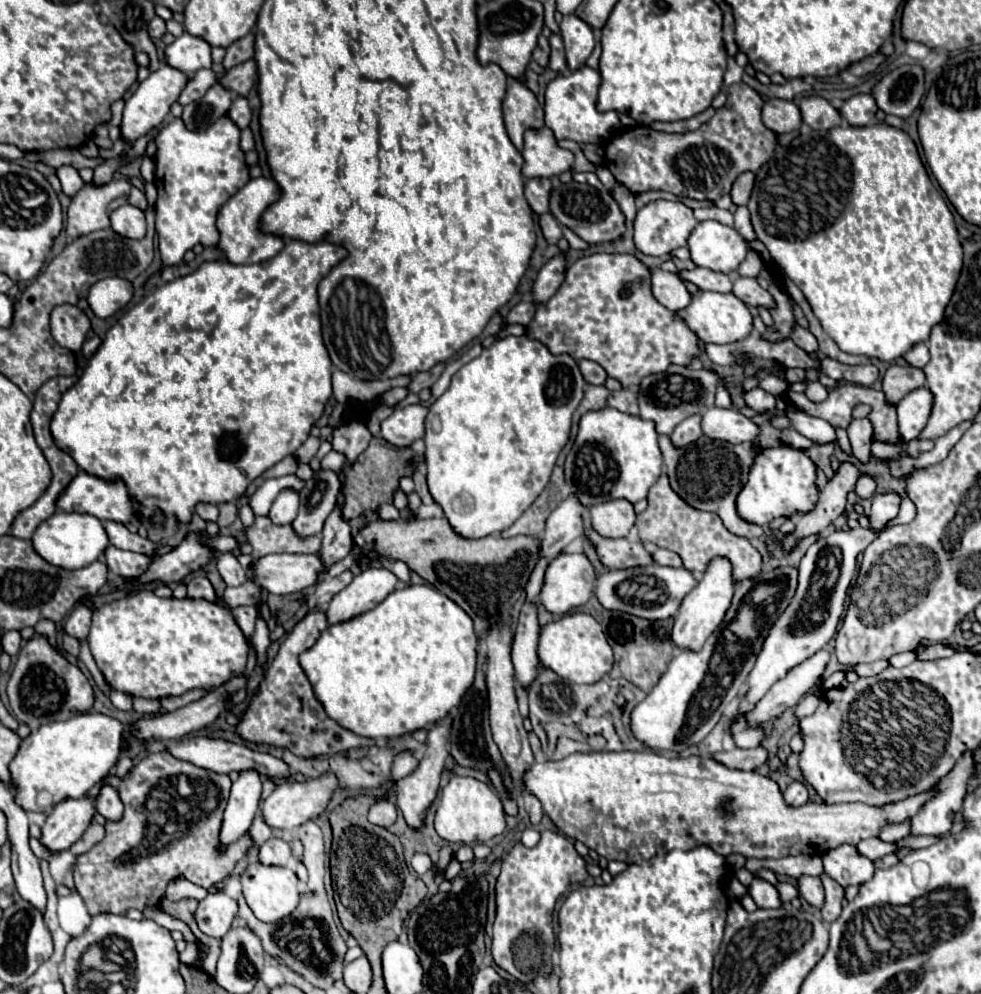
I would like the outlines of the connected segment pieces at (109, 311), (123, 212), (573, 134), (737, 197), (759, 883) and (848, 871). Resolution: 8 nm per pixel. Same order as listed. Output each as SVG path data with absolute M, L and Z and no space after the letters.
M103 278L89 290L89 306L99 318L109 318L117 310L125 308L133 296L133 286L123 278Z
M123 204L111 214L111 228L127 238L143 238L147 232L147 222L145 222L145 212L131 206Z
M585 66L583 70L569 72L565 76L557 76L549 82L545 90L545 126L553 130L557 140L575 140L579 144L599 144L613 136L619 128L619 114L597 112L597 90L601 84L601 74L595 68Z
M743 172L735 180L735 184L731 188L731 198L737 206L749 202L749 196L751 196L751 190L753 190L753 180L755 180L755 176L751 172Z
M755 878L749 888L751 888L751 898L755 900L757 908L779 908L781 906L779 892L769 882L765 882L761 878Z
M837 846L823 856L823 868L825 872L837 880L843 888L847 886L859 886L861 882L867 882L873 876L873 862L861 854L857 854L855 846Z

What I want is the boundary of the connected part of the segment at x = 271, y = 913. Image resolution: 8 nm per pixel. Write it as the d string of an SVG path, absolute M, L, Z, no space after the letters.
M261 862L249 864L241 874L241 886L249 908L263 922L279 922L281 918L285 918L285 914L291 914L299 902L297 876L291 868L285 866L265 866Z

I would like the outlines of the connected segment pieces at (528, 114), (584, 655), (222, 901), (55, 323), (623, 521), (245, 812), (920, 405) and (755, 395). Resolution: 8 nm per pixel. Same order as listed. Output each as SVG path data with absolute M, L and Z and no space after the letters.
M515 78L507 82L507 94L503 100L503 116L505 128L517 150L523 146L523 132L527 128L543 126L543 106L535 98L535 94Z
M569 614L543 628L539 636L539 662L575 684L595 684L611 672L613 652L599 622L589 614Z
M209 894L203 898L195 910L195 922L199 930L211 938L223 938L231 928L233 916L237 912L237 902L227 894Z
M61 304L51 310L51 334L55 342L67 350L77 352L87 338L89 318L73 304Z
M609 500L589 508L593 530L605 538L625 538L635 524L635 510L629 500Z
M243 770L239 772L239 778L231 786L229 804L225 808L223 816L223 828L221 828L221 844L229 846L229 842L235 842L251 828L253 816L259 808L261 798L261 776L257 770Z
M917 388L909 392L899 404L897 404L897 416L899 416L899 430L901 438L905 442L917 438L921 430L925 428L933 408L933 394L929 388Z
M753 388L753 390L745 392L743 398L745 398L747 406L757 410L757 412L765 412L765 410L771 410L771 408L777 406L777 398L773 394L769 394L769 392L761 390L761 388Z

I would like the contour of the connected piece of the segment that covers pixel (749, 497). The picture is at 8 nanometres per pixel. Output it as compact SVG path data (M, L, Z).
M789 446L761 450L753 462L753 470L749 472L749 482L737 498L737 510L741 518L759 526L767 526L773 518L795 516L813 510L819 494L815 488L815 470L815 464L801 450Z

